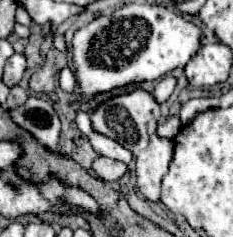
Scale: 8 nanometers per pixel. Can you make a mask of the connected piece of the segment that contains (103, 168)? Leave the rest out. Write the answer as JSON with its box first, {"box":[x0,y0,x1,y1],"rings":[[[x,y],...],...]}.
{"box":[93,157,127,183],"rings":[[[97,157],[93,161],[93,171],[97,173],[99,179],[111,183],[111,181],[119,181],[127,173],[127,165],[109,157]]]}

